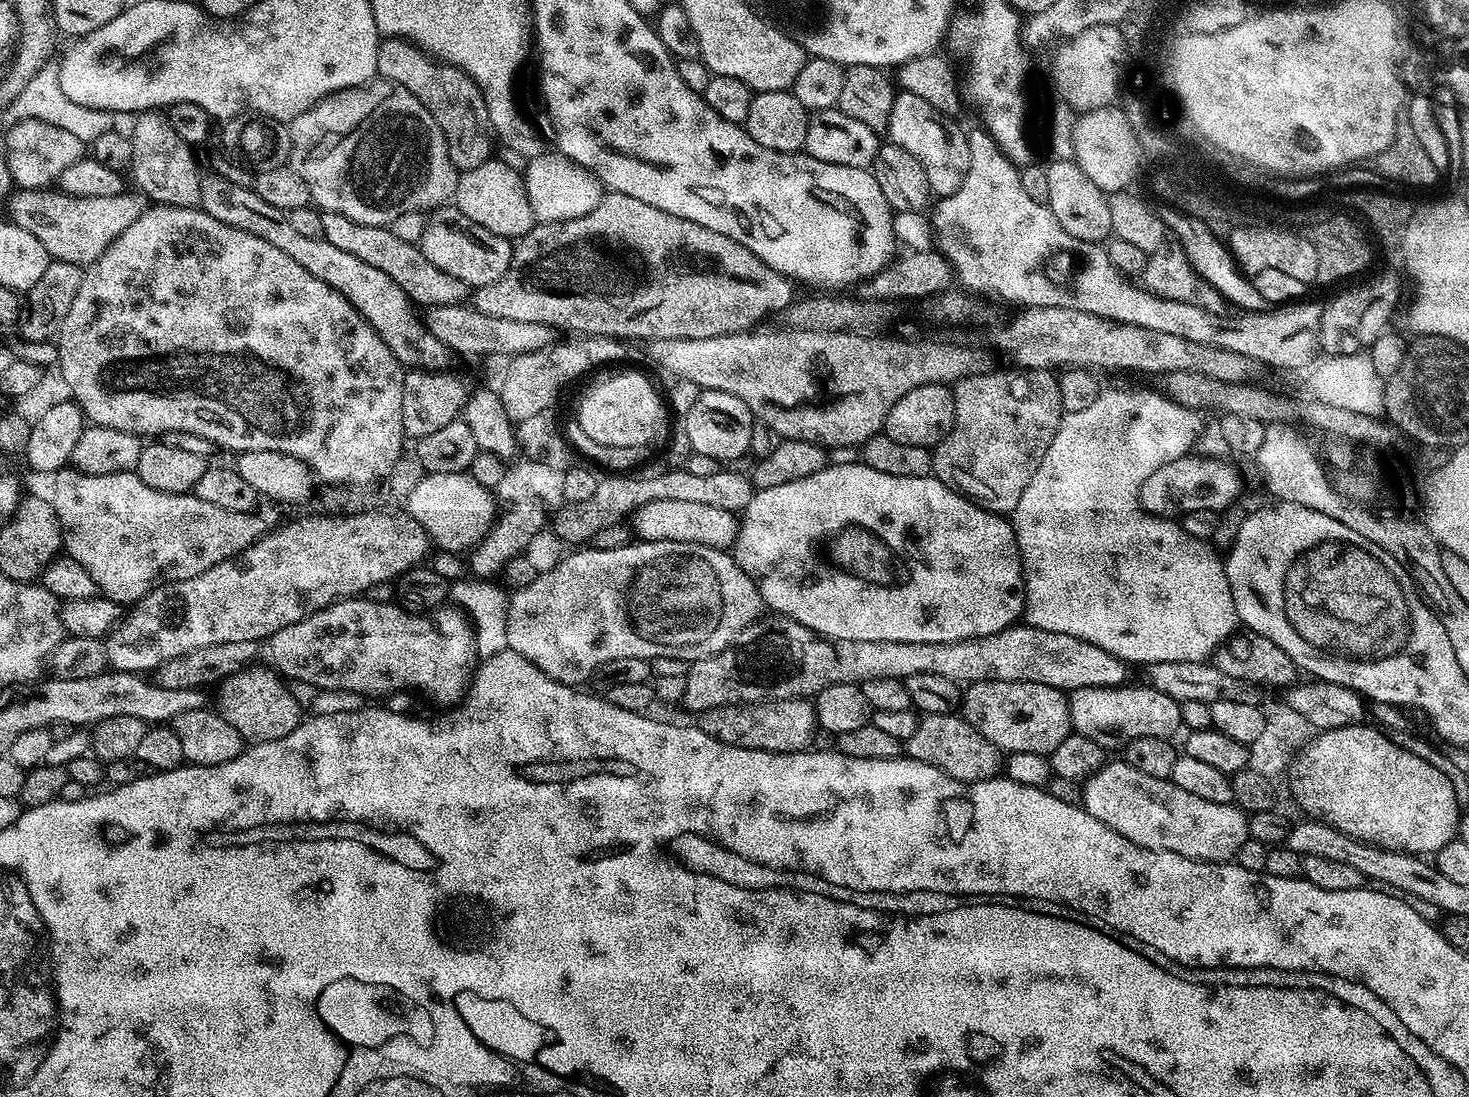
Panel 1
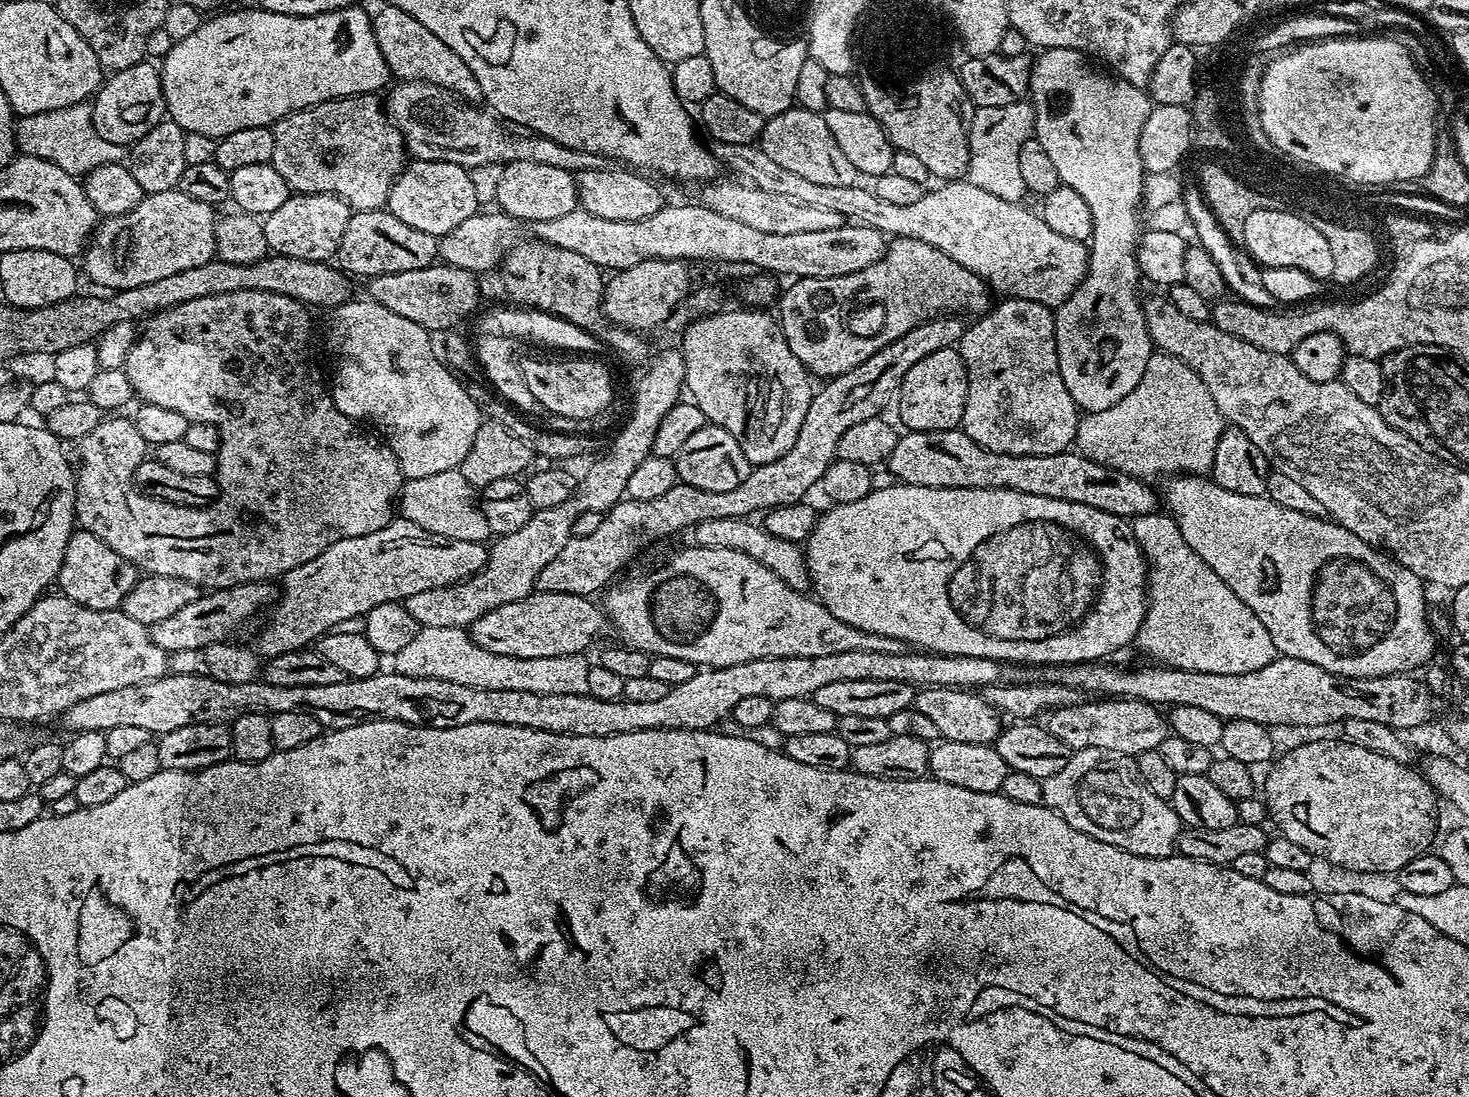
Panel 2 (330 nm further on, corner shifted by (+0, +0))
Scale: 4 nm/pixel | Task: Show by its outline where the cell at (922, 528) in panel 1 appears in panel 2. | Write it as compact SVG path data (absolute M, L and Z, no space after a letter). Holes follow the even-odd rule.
M891 482L885 488L873 487L864 498L856 502L831 505L832 512L828 512L817 519L814 530L808 536L803 545L804 563L808 570L811 591L815 599L838 618L838 622L846 622L846 626L854 626L858 630L866 630L870 634L884 634L886 638L898 638L906 646L915 646L920 650L939 653L941 656L973 656L974 658L990 658L991 660L1003 660L1021 666L1047 666L1050 664L1082 664L1086 660L1104 660L1111 652L1119 648L1131 645L1135 641L1138 630L1144 621L1144 611L1148 609L1146 599L1146 561L1144 551L1140 549L1140 543L1134 538L1132 525L1125 517L1106 514L1106 510L1098 510L1094 506L1086 506L1082 502L1070 502L1058 498L1046 498L1038 494L1022 494L1018 490L1006 490L1005 488L931 488L930 486L910 486L899 482Z

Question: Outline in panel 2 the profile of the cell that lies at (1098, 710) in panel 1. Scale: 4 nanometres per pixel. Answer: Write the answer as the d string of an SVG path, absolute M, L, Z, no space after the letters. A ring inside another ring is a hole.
M1086 698L1078 706L1062 706L1047 713L1046 727L1058 742L1066 742L1070 750L1081 748L1101 748L1107 752L1118 752L1122 756L1134 758L1146 750L1157 750L1162 741L1170 735L1165 716L1157 705L1147 704L1144 700L1125 700L1123 698Z

